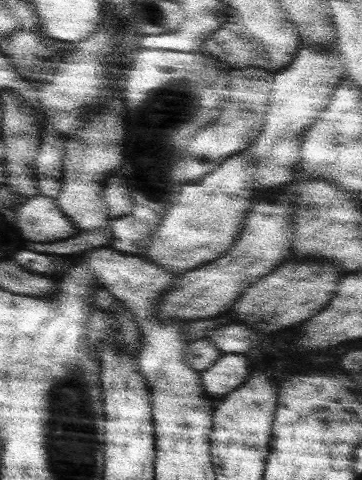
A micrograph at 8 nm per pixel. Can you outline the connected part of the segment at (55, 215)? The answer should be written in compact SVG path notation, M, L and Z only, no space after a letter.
M31 196L16 208L15 221L20 224L20 230L26 239L42 240L47 243L63 241L79 234L77 224L59 208L58 202L52 197Z

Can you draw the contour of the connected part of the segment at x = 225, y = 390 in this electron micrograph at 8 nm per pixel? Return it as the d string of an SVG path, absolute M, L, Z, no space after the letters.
M223 354L203 372L206 394L210 398L221 399L247 382L251 365L246 354Z

